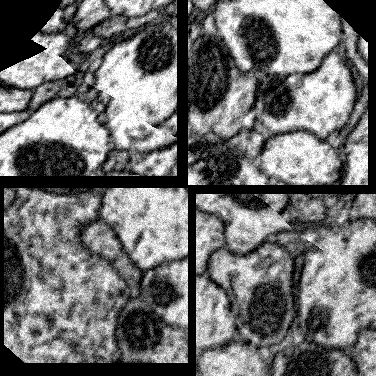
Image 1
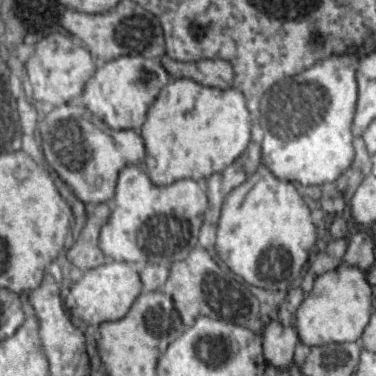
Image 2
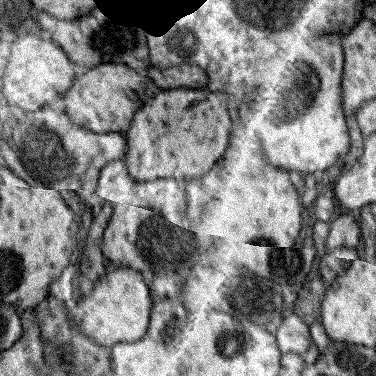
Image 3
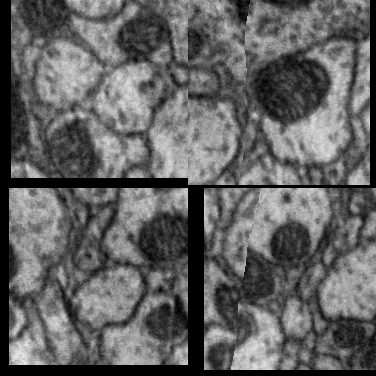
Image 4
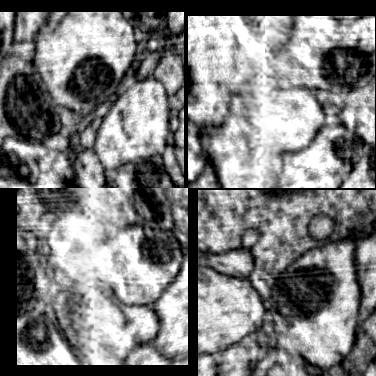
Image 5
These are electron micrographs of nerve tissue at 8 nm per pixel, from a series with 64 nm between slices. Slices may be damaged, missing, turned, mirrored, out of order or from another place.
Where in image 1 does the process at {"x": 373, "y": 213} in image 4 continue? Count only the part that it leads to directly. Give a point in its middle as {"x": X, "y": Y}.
{"x": 91, "y": 10}

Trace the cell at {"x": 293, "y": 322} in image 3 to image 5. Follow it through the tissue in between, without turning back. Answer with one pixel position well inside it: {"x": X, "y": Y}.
{"x": 89, "y": 173}

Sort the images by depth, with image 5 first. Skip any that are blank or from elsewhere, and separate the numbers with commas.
5, 1, 2, 4, 3

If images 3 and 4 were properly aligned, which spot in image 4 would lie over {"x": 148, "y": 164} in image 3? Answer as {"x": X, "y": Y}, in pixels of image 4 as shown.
{"x": 170, "y": 168}

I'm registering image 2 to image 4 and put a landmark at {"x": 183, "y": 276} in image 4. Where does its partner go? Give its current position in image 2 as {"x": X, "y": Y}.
{"x": 178, "y": 272}

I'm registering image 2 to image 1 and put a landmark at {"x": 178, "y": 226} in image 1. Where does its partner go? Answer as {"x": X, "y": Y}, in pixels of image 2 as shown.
{"x": 174, "y": 139}

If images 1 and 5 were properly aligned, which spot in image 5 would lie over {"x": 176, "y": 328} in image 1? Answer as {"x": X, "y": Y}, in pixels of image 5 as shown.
{"x": 126, "y": 226}

